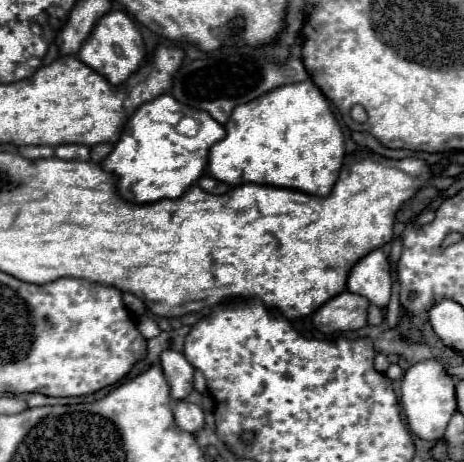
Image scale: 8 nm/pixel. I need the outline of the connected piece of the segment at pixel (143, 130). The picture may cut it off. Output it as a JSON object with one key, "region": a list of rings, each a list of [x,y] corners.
{"region":[[[161,94],[137,108],[115,150],[103,160],[103,168],[115,172],[119,178],[117,188],[129,202],[147,204],[163,198],[179,198],[203,176],[209,148],[225,136],[225,126],[207,112],[181,104],[169,94]]]}

